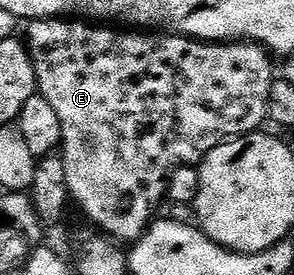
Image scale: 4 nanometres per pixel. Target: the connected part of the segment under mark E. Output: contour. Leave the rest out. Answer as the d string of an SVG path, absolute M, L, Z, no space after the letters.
M41 17L38 21L28 21L26 27L28 27L29 37L26 44L32 52L32 61L36 64L39 96L47 101L50 107L54 107L54 111L58 111L58 115L64 121L62 156L68 172L68 186L72 191L72 201L80 204L81 211L93 221L89 222L101 234L117 242L136 243L148 233L157 216L155 213L160 209L160 204L163 203L164 197L166 201L169 196L170 182L177 171L185 167L199 166L210 151L214 151L225 141L263 130L269 120L268 108L272 86L278 77L278 69L272 66L273 54L262 45L245 40L235 43L195 41L192 37L182 37L178 33L163 31L121 31L104 23L89 23L84 19L58 17Z

